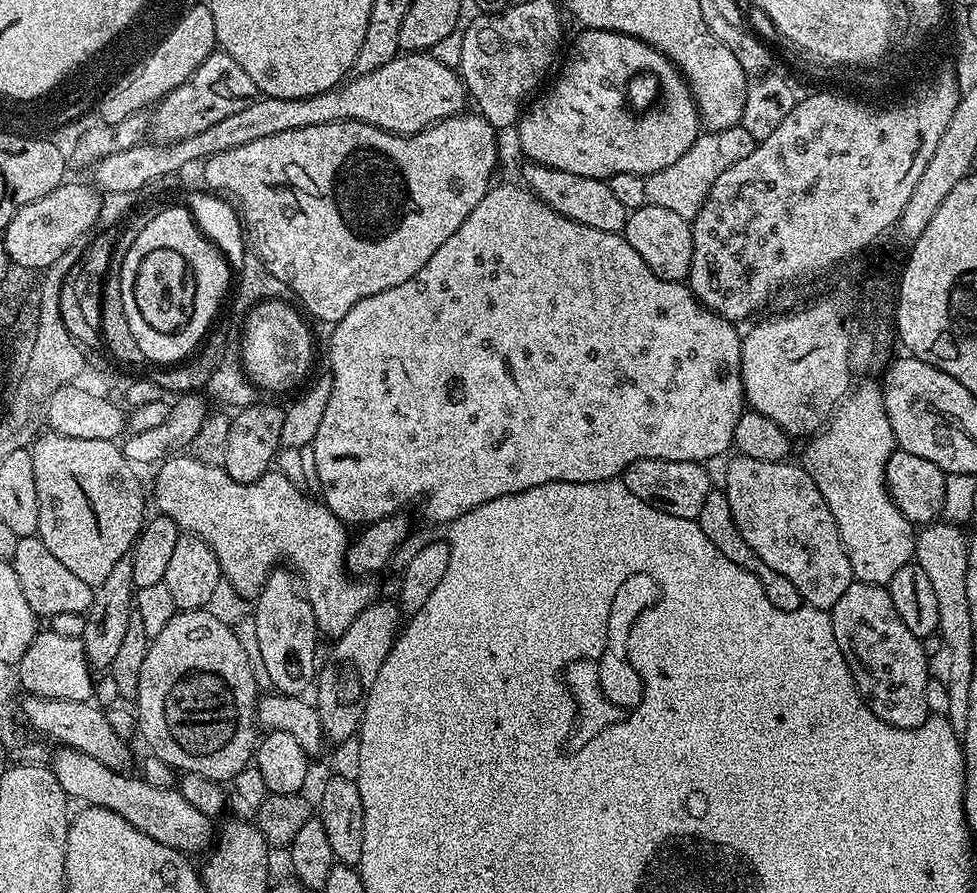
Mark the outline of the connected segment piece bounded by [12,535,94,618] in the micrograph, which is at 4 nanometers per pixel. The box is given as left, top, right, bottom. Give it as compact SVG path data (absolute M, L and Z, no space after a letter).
M39 535L21 536L16 553L12 559L14 574L18 574L18 583L22 585L22 594L26 602L30 602L30 610L36 612L37 617L51 618L54 614L84 614L87 613L92 601L93 585L82 582L77 578L46 546Z

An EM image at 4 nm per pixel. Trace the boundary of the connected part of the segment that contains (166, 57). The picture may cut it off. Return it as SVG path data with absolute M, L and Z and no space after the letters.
M197 2L184 11L185 20L176 28L172 36L155 41L152 53L145 55L140 61L139 68L134 72L117 79L114 90L104 101L104 109L98 116L106 123L114 124L130 117L135 112L144 112L145 109L162 100L178 86L182 86L192 78L194 70L206 62L211 52L217 51L216 31L214 30L214 14L208 9L207 3Z

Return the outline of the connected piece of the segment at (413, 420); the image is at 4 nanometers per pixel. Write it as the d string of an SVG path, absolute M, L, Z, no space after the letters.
M523 183L500 184L489 187L482 202L470 210L466 222L438 246L438 251L430 257L430 262L414 274L414 278L406 278L406 282L401 282L398 286L390 286L390 290L382 290L382 294L370 294L370 298L362 298L331 329L332 341L328 344L328 364L332 378L332 389L330 390L330 402L326 402L326 412L319 423L317 436L312 440L310 452L312 452L312 464L316 467L316 480L320 483L319 495L322 503L338 517L346 526L377 524L379 520L389 519L404 508L407 504L415 502L419 496L424 496L424 512L432 520L437 520L441 526L447 526L453 520L458 519L462 514L482 506L482 502L490 502L494 498L502 498L506 494L518 494L522 490L530 490L534 486L542 486L550 482L602 482L603 480L615 480L623 477L624 472L634 462L645 460L646 458L662 458L670 462L709 462L715 456L723 454L727 448L733 447L734 426L738 426L738 418L746 410L744 398L744 387L740 377L740 341L741 333L736 333L737 325L730 320L724 320L717 312L712 312L700 303L700 299L692 293L692 289L687 283L678 280L660 280L646 262L642 262L642 257L626 242L623 234L618 232L607 232L606 230L594 230L594 226L582 226L582 222L574 222L558 210L543 204Z

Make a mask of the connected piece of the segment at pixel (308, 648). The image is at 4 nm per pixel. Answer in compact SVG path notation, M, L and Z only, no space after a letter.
M277 566L266 578L262 590L254 598L256 613L251 613L258 638L258 650L270 674L270 685L284 696L299 696L313 687L318 675L316 636L318 629L308 597L298 587L298 580L287 567Z

